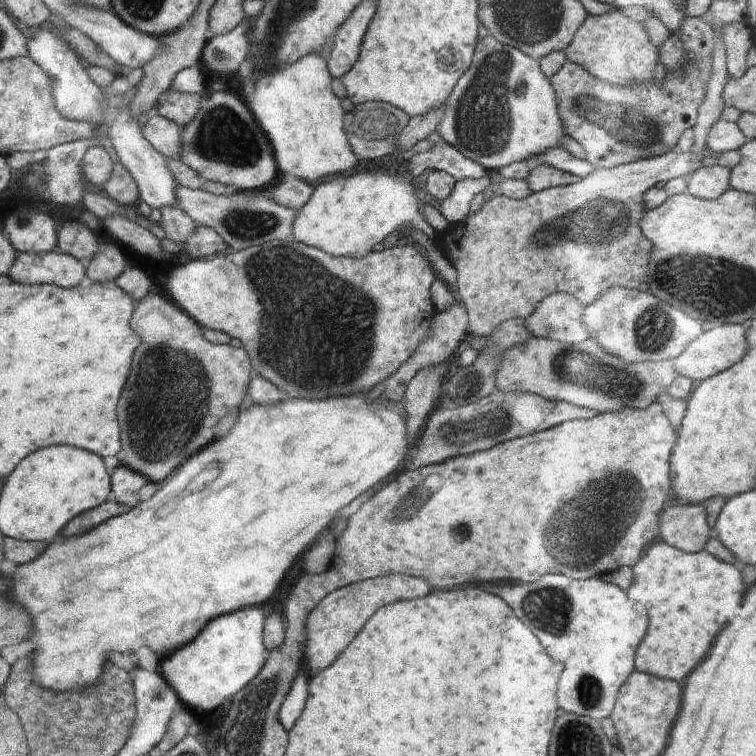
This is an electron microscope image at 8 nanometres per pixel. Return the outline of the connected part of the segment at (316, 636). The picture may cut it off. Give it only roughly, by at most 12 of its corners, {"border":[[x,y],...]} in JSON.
{"border":[[400,574],[326,595],[308,618],[307,670],[332,666],[384,604],[428,582]]}

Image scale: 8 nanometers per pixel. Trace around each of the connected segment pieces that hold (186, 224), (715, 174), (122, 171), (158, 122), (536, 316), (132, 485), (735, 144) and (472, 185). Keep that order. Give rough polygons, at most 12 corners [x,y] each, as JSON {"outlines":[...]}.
{"outlines":[[[174,204],[162,206],[166,239],[184,245],[198,226]],[[698,167],[686,192],[716,200],[730,189],[729,168]],[[120,162],[103,184],[111,200],[133,206],[139,190]],[[150,115],[144,138],[165,158],[179,157],[181,128],[173,120]],[[558,292],[525,321],[534,337],[576,344],[590,337],[580,302]],[[120,463],[114,469],[111,498],[127,507],[140,502],[151,481]],[[719,118],[710,128],[707,148],[717,156],[747,142],[736,123]],[[489,176],[457,180],[452,194],[437,203],[448,222],[462,222]]]}

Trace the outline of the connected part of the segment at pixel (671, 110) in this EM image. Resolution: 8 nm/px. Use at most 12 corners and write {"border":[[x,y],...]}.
{"border":[[681,23],[701,61],[658,84],[550,78],[565,134],[593,168],[677,150],[712,76],[714,31]]}

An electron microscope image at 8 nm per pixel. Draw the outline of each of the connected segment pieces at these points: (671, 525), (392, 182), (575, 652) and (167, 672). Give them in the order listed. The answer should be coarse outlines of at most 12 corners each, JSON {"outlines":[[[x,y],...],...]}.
{"outlines":[[[674,501],[662,541],[697,553],[708,540],[704,504]],[[397,172],[334,175],[292,238],[364,258],[404,228],[438,231]],[[600,577],[498,584],[566,664],[562,710],[596,720],[648,620]],[[262,608],[220,616],[158,671],[214,710],[257,678]]]}

